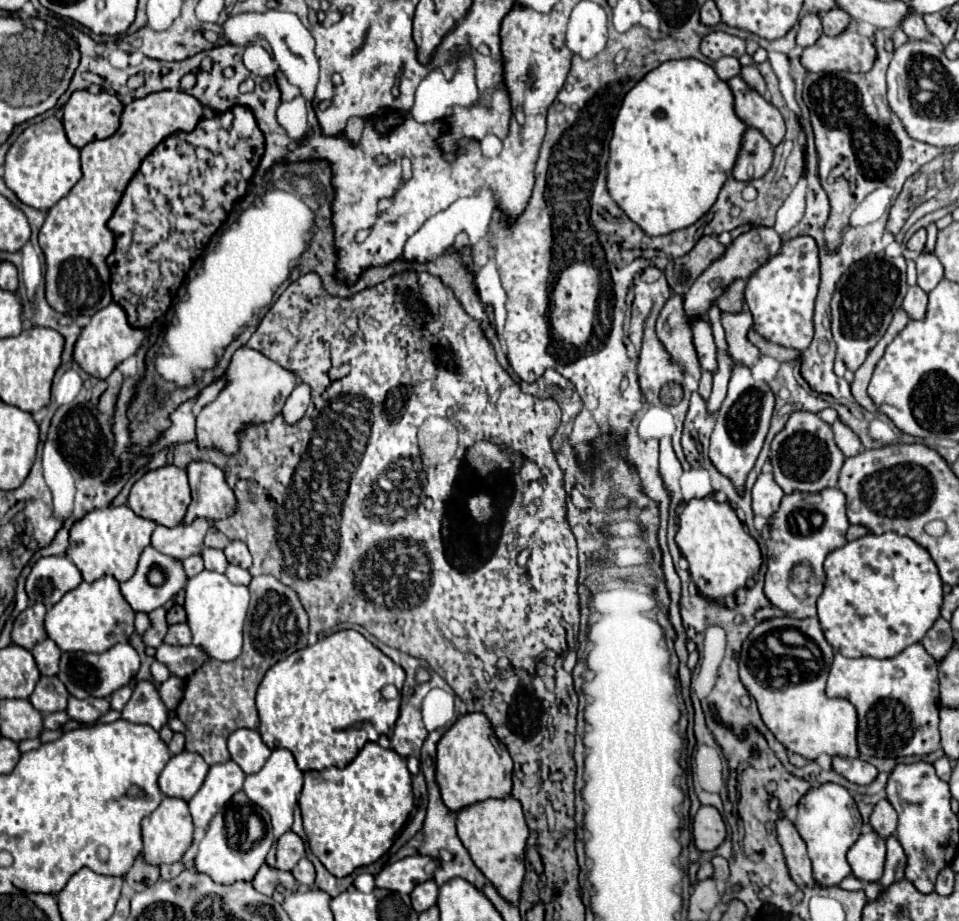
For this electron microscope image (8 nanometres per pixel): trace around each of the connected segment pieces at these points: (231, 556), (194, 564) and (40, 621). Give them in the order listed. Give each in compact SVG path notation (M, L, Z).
M240 540L230 542L230 544L224 548L224 554L226 554L226 558L228 558L230 564L242 566L242 568L250 568L250 564L252 564L252 556L250 556L246 544L240 542Z
M196 554L196 556L188 556L184 560L184 570L186 570L186 576L192 578L196 574L200 574L204 570L204 562L202 562L202 556Z
M30 604L24 612L20 612L20 616L14 620L12 642L26 650L32 650L38 642L42 642L46 638L44 614L46 614L44 604Z

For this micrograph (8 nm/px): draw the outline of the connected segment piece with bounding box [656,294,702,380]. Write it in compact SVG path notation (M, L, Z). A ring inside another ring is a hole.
M674 294L668 298L656 322L656 334L672 354L672 360L678 362L694 380L700 380L702 370L692 344L692 320L684 312L684 296Z

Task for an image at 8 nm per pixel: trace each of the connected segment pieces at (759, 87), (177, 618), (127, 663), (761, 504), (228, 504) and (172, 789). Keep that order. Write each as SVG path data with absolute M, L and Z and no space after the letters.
M746 66L746 68L742 68L740 76L746 80L746 84L748 84L750 88L754 88L758 94L766 96L766 92L768 92L768 90L766 90L766 82L764 82L764 78L762 78L762 74L758 72L756 66Z
M174 604L174 606L168 610L168 614L166 614L166 620L168 620L168 624L186 622L186 612L184 612L184 608L182 608L180 604Z
M116 644L102 654L64 652L60 658L58 678L64 682L68 692L76 698L86 698L86 696L106 698L114 690L126 686L130 682L130 678L138 672L138 668L140 668L140 658L138 658L136 650L130 644Z
M760 474L756 478L754 488L752 488L752 510L754 510L754 514L768 518L772 512L776 512L782 496L784 496L784 492L774 482L774 476L772 474Z
M192 460L186 466L186 474L192 488L192 502L184 518L186 524L196 516L206 520L220 520L236 510L234 492L226 484L224 472L216 464Z
M184 750L172 756L170 762L164 766L158 778L158 786L166 796L190 800L200 790L208 768L210 766L200 754Z

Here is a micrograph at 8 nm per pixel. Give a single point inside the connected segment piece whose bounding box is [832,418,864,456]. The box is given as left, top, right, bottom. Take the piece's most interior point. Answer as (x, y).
(848, 442)

